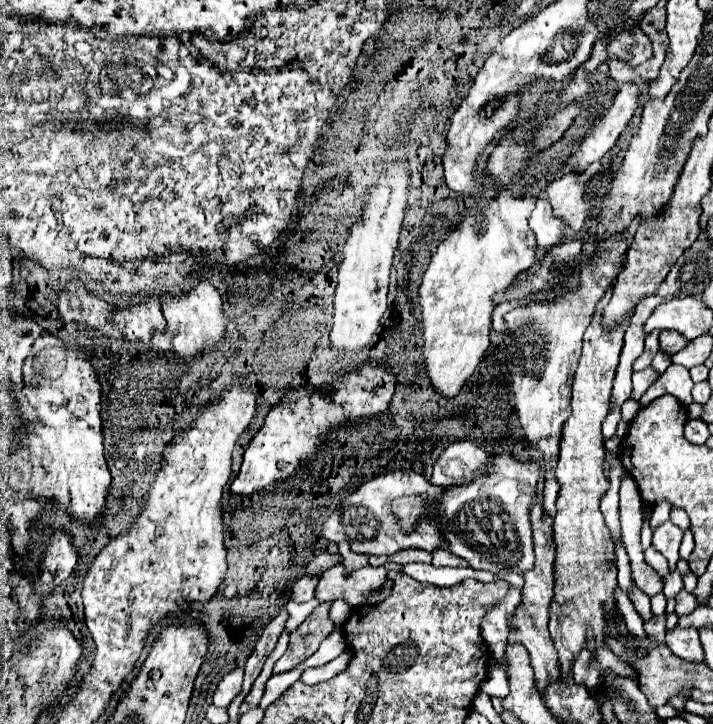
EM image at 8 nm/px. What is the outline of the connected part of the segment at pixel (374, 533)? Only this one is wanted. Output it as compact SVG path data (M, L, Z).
M396 470L376 476L360 484L352 494L348 494L340 502L340 506L322 524L322 536L334 544L348 540L350 548L362 554L394 554L404 548L422 548L426 552L434 552L444 544L438 524L434 524L432 520L422 520L422 524L418 524L418 528L412 534L404 534L398 528L394 514L390 512L390 504L398 496L424 496L426 500L436 500L440 494L442 488L430 484L422 474L414 470Z

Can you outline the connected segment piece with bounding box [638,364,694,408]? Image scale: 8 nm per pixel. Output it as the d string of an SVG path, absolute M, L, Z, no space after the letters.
M670 364L670 368L660 376L658 382L654 382L646 392L644 396L638 400L638 404L644 408L648 406L654 398L660 398L664 394L670 394L674 398L678 398L684 406L692 404L692 378L690 378L690 372L688 368L680 366L680 364Z

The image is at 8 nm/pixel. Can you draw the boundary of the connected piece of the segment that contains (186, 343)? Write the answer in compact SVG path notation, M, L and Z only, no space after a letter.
M198 280L186 294L162 296L162 312L167 322L168 333L171 336L172 350L180 352L182 358L198 358L204 350L202 346L214 346L218 340L226 336L226 316L222 310L222 300L218 290L208 280Z

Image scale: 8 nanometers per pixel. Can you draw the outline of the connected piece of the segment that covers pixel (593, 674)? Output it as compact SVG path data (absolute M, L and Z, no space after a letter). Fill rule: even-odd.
M612 288L606 290L606 294L600 298L600 302L596 304L596 314L590 322L590 326L584 332L584 348L582 348L582 356L578 362L578 370L574 374L574 382L572 382L572 414L566 420L566 424L562 424L562 440L560 440L560 454L558 454L558 468L556 468L556 480L560 484L560 492L558 492L558 500L556 500L556 518L554 518L554 544L556 544L556 560L554 560L554 596L552 596L552 604L550 604L550 636L552 642L556 646L558 652L558 662L560 662L560 670L562 676L570 674L570 664L574 658L574 670L572 676L576 682L586 684L588 688L594 688L600 684L600 670L614 670L622 676L634 676L634 670L630 668L628 662L624 662L622 658L618 658L610 648L606 648L602 644L602 634L604 628L608 626L608 620L604 616L606 612L612 612L612 608L616 606L614 600L614 588L616 588L616 566L614 566L614 542L610 536L610 530L604 524L602 512L600 512L600 498L602 494L608 490L608 480L604 476L604 438L602 438L602 420L608 416L610 412L610 392L612 392L612 380L616 374L616 366L618 366L618 356L624 344L624 332L630 324L630 316L634 314L634 308L628 312L628 316L622 320L622 324L618 324L614 330L604 330L602 326L602 312L604 306L608 304L612 296ZM588 626L594 630L596 634L596 654L590 654L584 648L584 636Z

